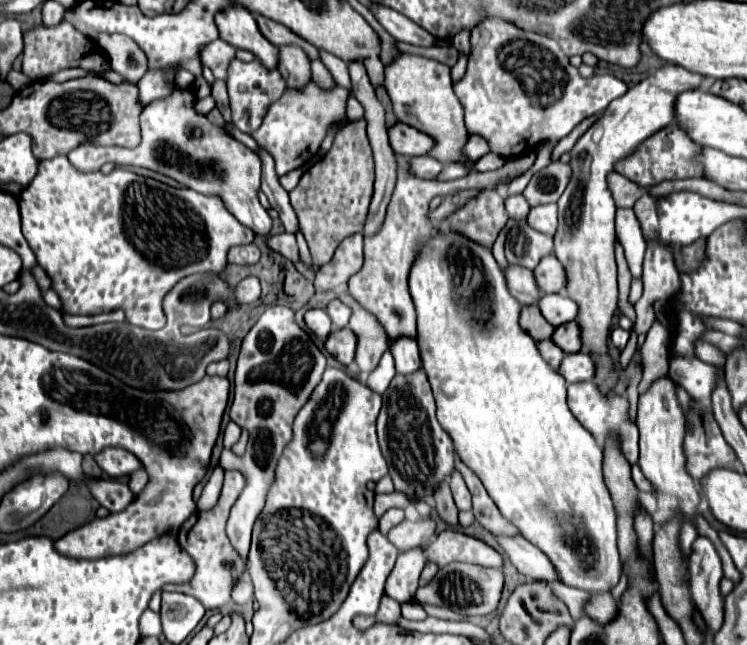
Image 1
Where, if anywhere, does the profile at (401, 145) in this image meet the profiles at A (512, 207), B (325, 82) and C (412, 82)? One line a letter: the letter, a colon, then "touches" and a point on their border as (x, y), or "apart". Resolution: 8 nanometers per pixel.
A: apart
B: apart
C: touches (421, 131)

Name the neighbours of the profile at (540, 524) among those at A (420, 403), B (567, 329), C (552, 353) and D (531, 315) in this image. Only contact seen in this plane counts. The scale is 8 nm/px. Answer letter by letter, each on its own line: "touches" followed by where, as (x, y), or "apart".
A: touches (435, 411)
B: apart
C: touches (543, 358)
D: touches (523, 328)

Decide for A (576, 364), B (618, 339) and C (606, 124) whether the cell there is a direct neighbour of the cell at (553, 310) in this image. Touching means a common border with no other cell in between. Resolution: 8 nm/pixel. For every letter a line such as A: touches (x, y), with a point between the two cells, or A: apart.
A: apart
B: apart
C: touches (573, 301)

